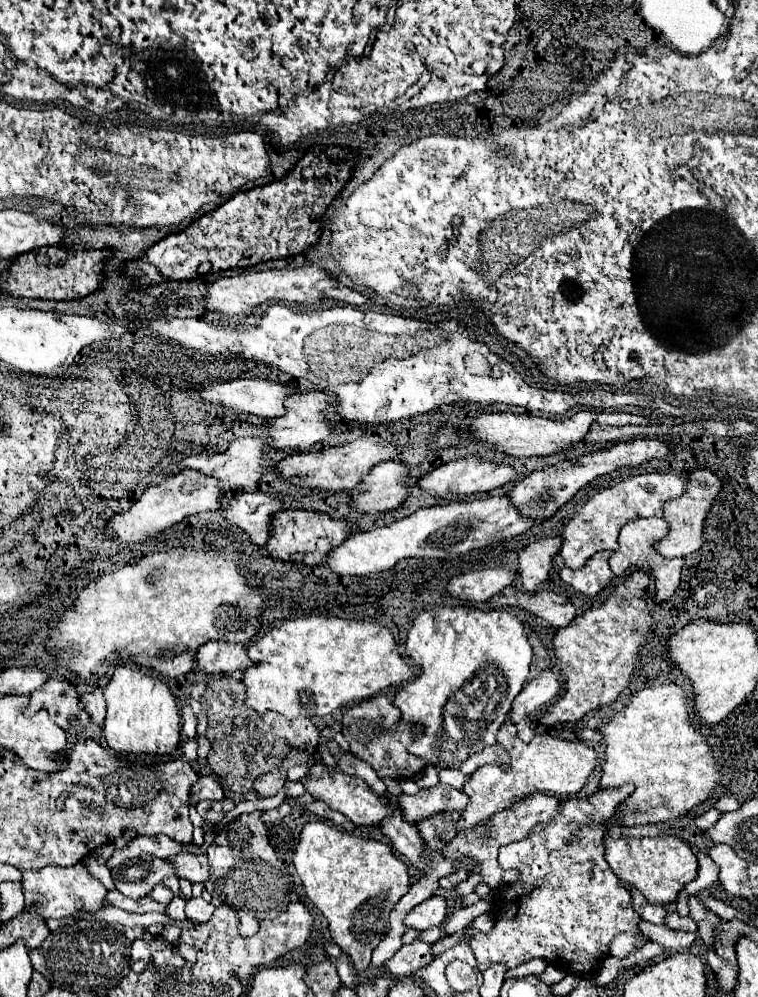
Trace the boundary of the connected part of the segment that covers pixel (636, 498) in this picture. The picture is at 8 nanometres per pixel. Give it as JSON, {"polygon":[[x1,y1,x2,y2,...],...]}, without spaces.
{"polygon":[[643,473,629,479,623,479,621,483,603,489,601,493,593,495,571,519,571,523,565,525,563,537,565,543,561,547,561,559,571,569,583,569,583,565,599,551,615,551,617,549,617,535,621,527,629,521,635,521,639,517,653,517,663,515,663,505,675,497,681,497,685,493,685,479,673,475,673,473]]}

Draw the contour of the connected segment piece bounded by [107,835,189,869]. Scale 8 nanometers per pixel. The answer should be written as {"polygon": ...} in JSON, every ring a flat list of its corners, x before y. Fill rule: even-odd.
{"polygon":[[155,835,155,837,139,837,139,839,133,839,127,843,127,847,123,851,115,851,111,855,111,859,107,861,107,867,115,867,115,865,121,865,125,863,127,859,137,859,137,857,143,857,143,855,155,855,155,857,175,857,177,853,181,851,187,851,189,845,185,843,179,843,171,837,165,837,165,835]]}

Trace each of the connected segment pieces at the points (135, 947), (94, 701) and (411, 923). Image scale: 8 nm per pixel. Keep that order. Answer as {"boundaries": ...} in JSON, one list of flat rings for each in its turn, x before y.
{"boundaries":[[[141,939,133,941,133,945,131,945,131,965,139,959,143,959,145,963,151,963,153,949,157,949,157,941,141,941]],[[91,689,91,691,83,693,81,695,81,703,83,703,83,707,87,707,87,713,91,715,93,723,103,725,103,719,105,719,105,697,103,697,103,691,101,689]],[[433,895,407,913,405,925,423,931,429,927,443,925,445,917,447,917,447,899,443,895]]]}

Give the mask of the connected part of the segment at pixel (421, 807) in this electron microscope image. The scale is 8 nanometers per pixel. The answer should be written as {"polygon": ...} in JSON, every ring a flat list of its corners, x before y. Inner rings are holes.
{"polygon":[[435,785,431,789,421,789,417,795,399,795,399,805,403,805,403,819,409,823,421,821,437,811,461,811,465,809,469,797,449,785]]}

